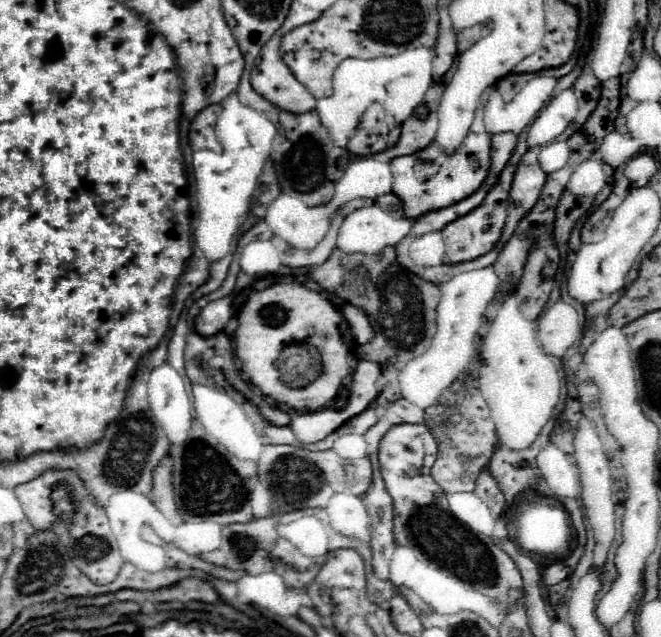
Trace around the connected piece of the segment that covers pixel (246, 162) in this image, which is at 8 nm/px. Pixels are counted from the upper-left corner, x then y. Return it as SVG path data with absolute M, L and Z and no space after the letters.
M237 94L221 102L223 114L217 120L217 140L223 146L221 152L199 150L193 152L195 189L197 189L197 220L195 220L195 245L211 262L221 260L229 254L233 238L241 232L243 222L251 212L251 196L255 192L257 178L271 154L271 144L277 134L275 124L243 106Z

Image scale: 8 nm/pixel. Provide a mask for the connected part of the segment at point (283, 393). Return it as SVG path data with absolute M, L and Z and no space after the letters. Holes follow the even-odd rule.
M297 281L278 282L261 292L251 292L238 312L239 326L235 332L235 356L241 362L241 370L255 386L259 386L265 396L271 396L279 404L285 404L299 412L321 410L329 406L335 400L343 378L351 372L349 348L343 342L339 330L343 316L331 306L327 298L305 287ZM301 342L311 344L321 352L323 372L321 378L317 378L309 386L295 390L281 382L281 374L275 368L275 360L285 346Z

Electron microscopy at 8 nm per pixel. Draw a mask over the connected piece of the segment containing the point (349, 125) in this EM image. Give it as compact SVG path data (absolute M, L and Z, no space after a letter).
M427 48L407 50L391 58L343 60L333 74L333 94L327 98L319 98L317 101L315 99L315 108L313 108L316 110L317 105L319 120L327 128L329 138L336 146L346 148L349 138L355 136L359 122L371 102L379 102L387 110L387 114L391 114L395 120L405 122L413 114L413 110L423 102L427 86L433 82L431 60L433 60L433 50Z

